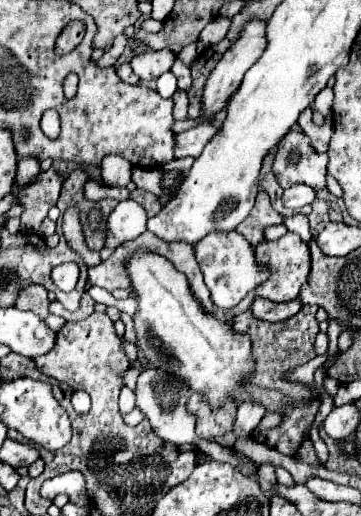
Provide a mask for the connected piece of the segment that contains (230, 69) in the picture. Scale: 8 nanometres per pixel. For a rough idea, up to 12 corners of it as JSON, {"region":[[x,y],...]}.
{"region":[[248,20],[206,80],[202,116],[228,104],[268,44],[266,20]]}

